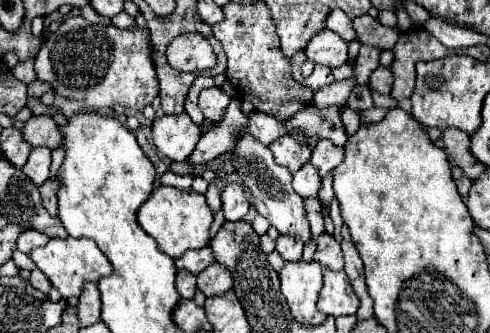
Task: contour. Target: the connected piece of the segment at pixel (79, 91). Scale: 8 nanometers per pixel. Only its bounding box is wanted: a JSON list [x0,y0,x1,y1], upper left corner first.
[34,17,158,111]

